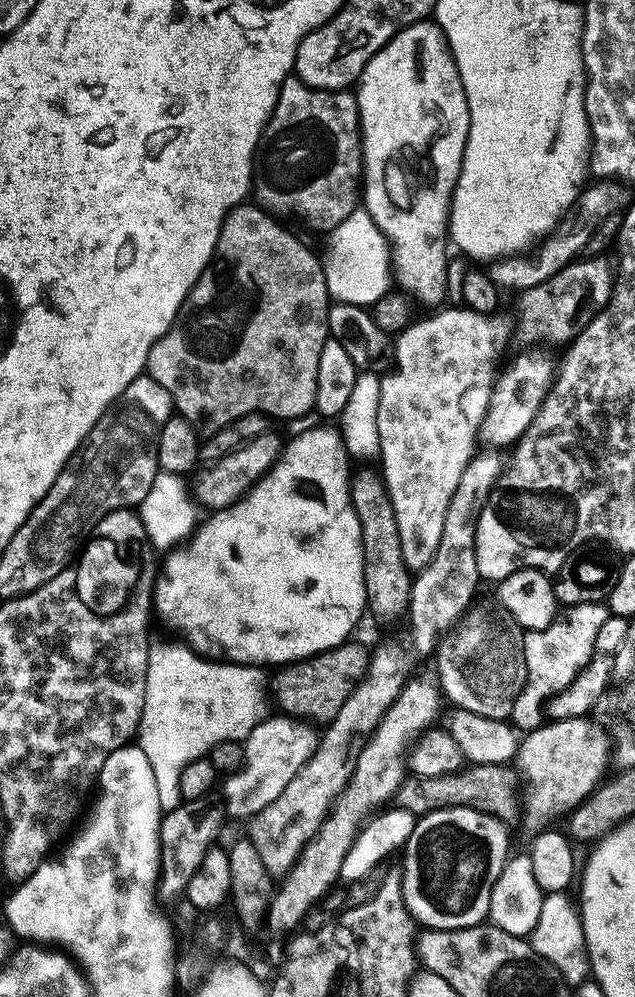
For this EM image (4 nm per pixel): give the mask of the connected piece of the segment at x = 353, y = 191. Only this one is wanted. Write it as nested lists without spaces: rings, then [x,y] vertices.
[[[295,74],[288,75],[282,82],[278,102],[260,136],[260,143],[256,146],[256,156],[252,160],[252,183],[255,195],[256,192],[260,195],[259,203],[273,213],[285,212],[288,216],[296,215],[298,219],[305,220],[310,227],[324,228],[323,230],[331,230],[340,225],[362,200],[362,137],[360,134],[360,111],[356,105],[355,95],[348,90],[326,92],[323,88],[311,88],[309,84],[302,83]]]

